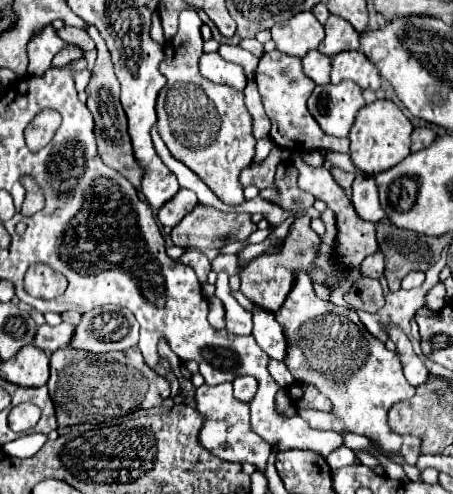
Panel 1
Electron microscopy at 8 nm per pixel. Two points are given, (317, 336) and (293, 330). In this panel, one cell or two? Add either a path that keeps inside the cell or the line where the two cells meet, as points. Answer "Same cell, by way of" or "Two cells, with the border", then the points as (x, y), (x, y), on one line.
Same cell, by way of (304, 333)

